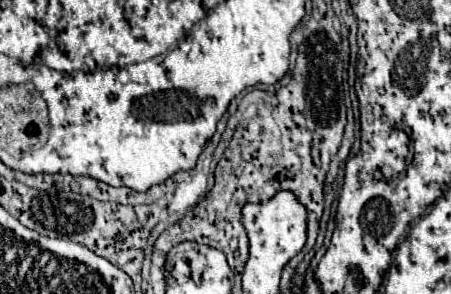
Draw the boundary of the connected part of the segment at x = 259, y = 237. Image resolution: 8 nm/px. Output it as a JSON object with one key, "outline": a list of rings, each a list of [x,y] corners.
{"outline":[[[277,191],[265,203],[245,203],[241,221],[249,237],[249,255],[263,255],[263,275],[281,275],[283,267],[303,249],[307,239],[307,207],[293,191]]]}

